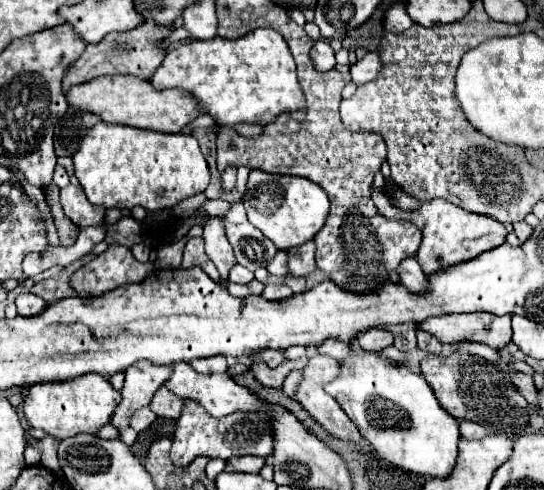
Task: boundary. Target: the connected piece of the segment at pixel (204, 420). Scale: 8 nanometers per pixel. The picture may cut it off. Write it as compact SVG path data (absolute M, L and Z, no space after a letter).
M183 401L183 411L179 419L175 421L175 433L173 433L173 445L171 445L171 461L177 467L187 467L195 457L207 455L207 457L219 457L223 461L231 457L241 455L259 455L269 457L273 451L273 437L269 419L263 413L233 413L227 417L211 417L199 403Z

